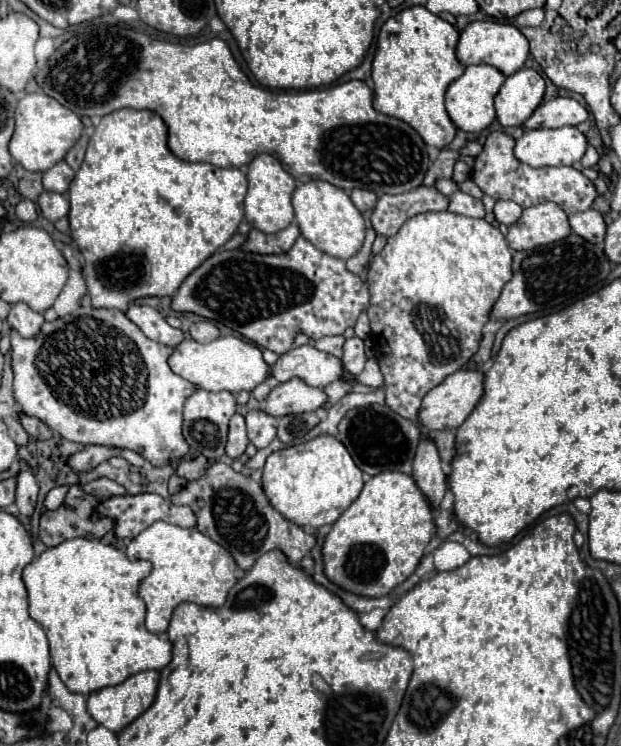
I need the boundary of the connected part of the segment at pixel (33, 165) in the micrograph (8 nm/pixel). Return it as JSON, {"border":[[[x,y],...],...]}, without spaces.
{"border":[[[28,93],[18,101],[16,107],[16,129],[10,139],[10,155],[28,171],[46,171],[64,159],[68,149],[82,135],[80,117],[68,107],[60,105],[56,99],[46,93]]]}

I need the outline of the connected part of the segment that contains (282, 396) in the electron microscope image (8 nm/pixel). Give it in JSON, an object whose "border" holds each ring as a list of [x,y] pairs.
{"border":[[[292,379],[288,383],[280,383],[266,397],[264,411],[272,417],[284,417],[290,413],[306,413],[316,411],[326,403],[326,393],[322,389],[306,385],[302,379]]]}

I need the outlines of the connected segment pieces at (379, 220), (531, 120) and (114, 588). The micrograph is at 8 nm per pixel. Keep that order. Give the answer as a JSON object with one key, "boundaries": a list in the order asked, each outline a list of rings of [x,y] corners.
{"boundaries":[[[[424,185],[400,195],[382,195],[372,213],[372,227],[376,227],[378,235],[391,237],[410,217],[428,211],[444,211],[446,207],[448,197]]],[[[554,97],[536,107],[536,111],[522,123],[522,129],[538,127],[564,127],[564,125],[582,125],[588,119],[588,111],[570,97]]],[[[68,539],[58,547],[46,549],[24,569],[28,589],[30,617],[42,625],[50,643],[52,665],[64,685],[74,693],[90,695],[104,687],[114,687],[140,671],[162,671],[172,657],[172,645],[166,637],[148,633],[144,627],[146,603],[140,599],[140,581],[152,571],[150,561],[130,561],[116,547],[96,539]]]]}

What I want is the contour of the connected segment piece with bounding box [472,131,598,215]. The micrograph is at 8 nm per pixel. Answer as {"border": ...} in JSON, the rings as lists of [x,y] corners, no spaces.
{"border":[[[488,133],[482,153],[476,157],[476,163],[472,167],[472,181],[484,191],[484,195],[490,195],[494,199],[510,199],[518,203],[520,207],[532,207],[538,203],[552,201],[562,207],[566,215],[574,215],[580,211],[590,209],[592,201],[596,199],[596,189],[592,181],[588,181],[578,169],[574,167],[540,167],[534,169],[530,165],[520,163],[514,157],[514,137],[504,133]]]}

